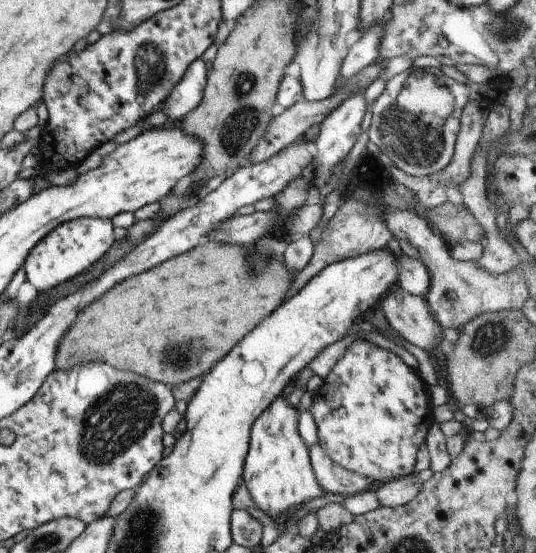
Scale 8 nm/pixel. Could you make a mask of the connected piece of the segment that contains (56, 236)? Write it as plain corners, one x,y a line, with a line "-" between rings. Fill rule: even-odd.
80,217
72,221
64,221
51,229
28,252
23,266
26,283
34,286
37,293
44,293
56,285
80,275
98,261
113,245
113,225
110,219
100,217

